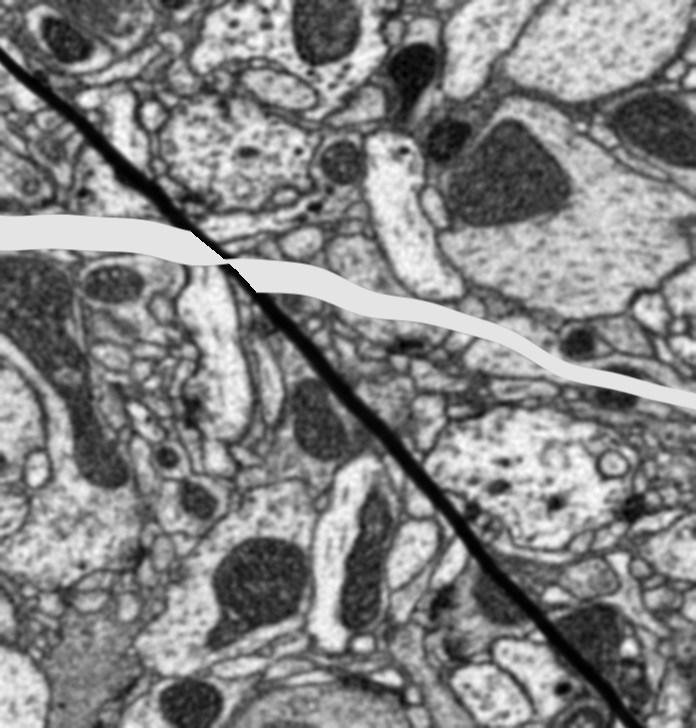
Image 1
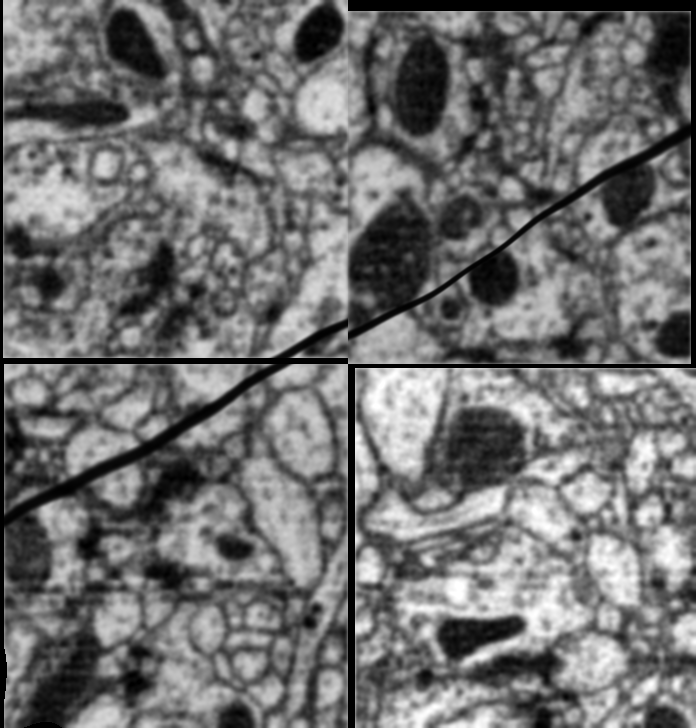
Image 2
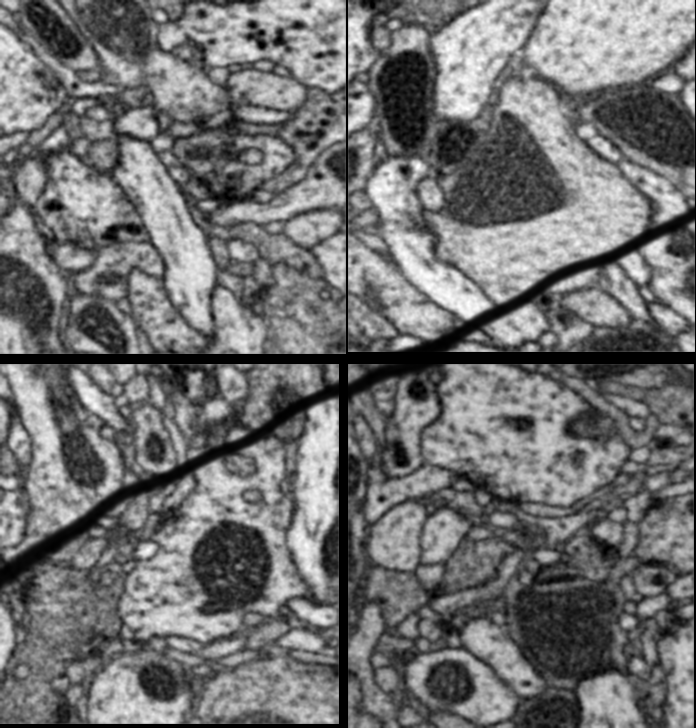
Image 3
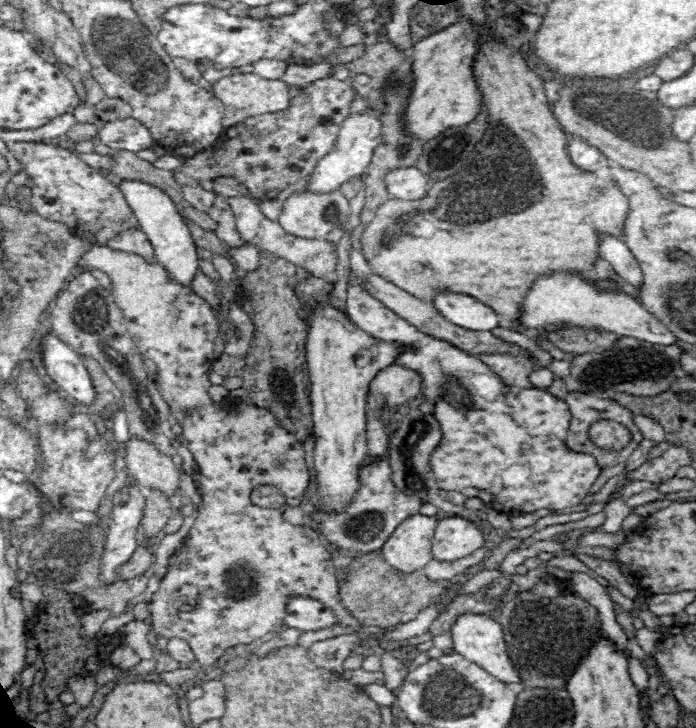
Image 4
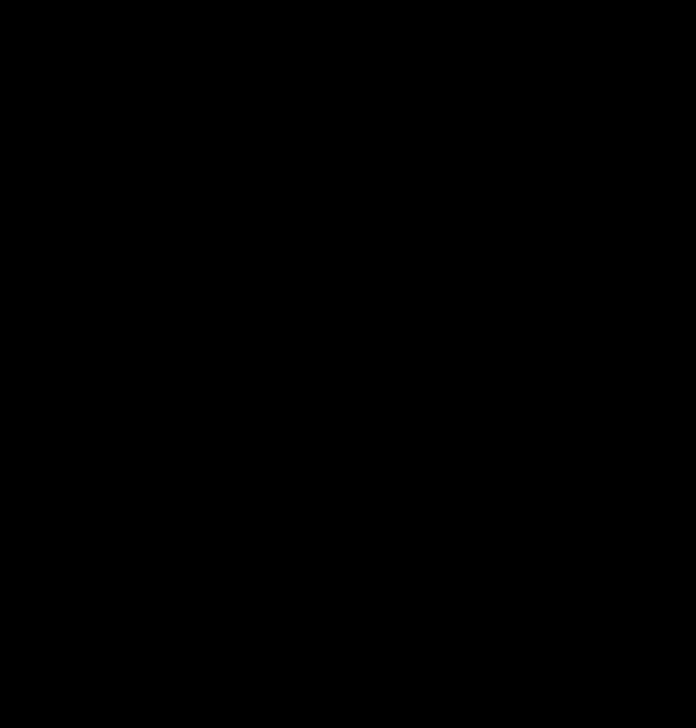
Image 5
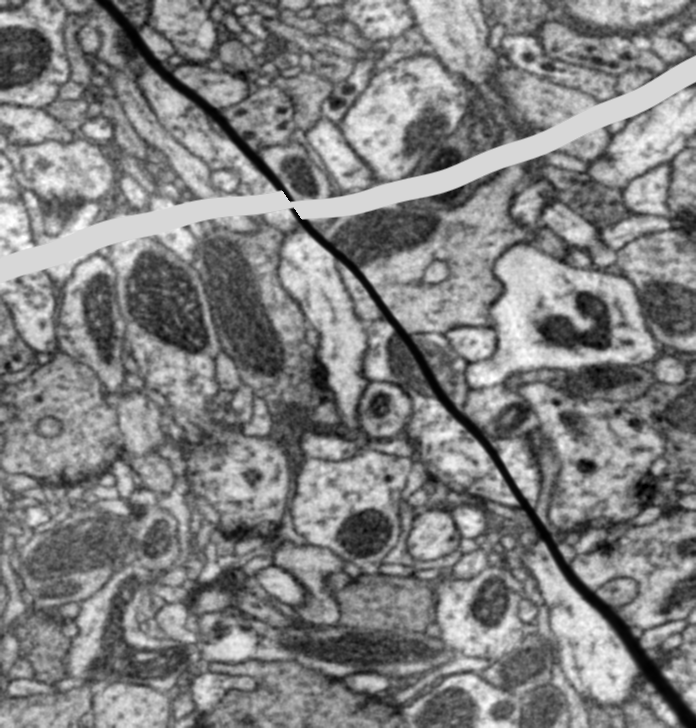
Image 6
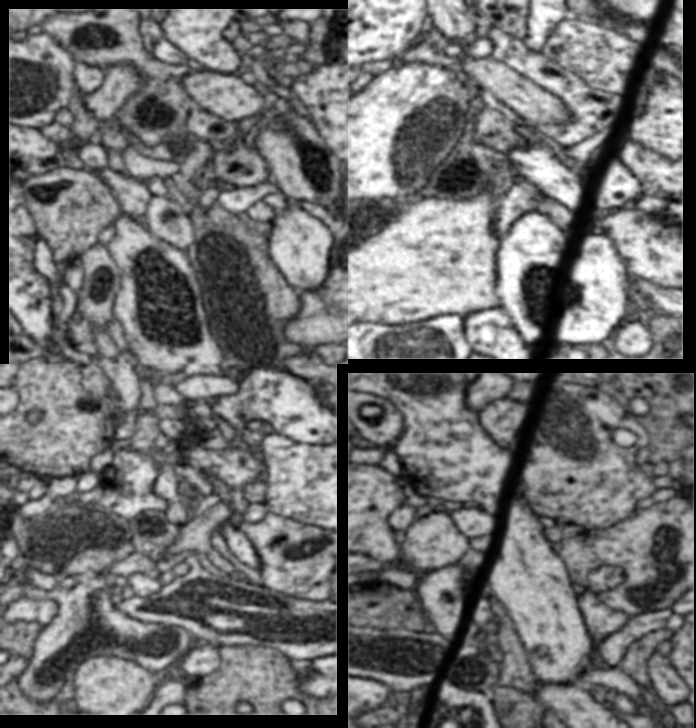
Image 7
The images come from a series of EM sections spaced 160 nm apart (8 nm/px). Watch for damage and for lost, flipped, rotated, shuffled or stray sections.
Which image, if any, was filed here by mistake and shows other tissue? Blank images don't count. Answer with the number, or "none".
2

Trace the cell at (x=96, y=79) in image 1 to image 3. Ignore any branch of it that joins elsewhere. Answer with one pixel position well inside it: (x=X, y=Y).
(x=316, y=24)

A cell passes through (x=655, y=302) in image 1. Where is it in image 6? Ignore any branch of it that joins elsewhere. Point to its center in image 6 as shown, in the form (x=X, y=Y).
(x=576, y=232)

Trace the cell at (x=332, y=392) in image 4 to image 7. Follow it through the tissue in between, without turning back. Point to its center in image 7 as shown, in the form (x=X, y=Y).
(x=299, y=244)

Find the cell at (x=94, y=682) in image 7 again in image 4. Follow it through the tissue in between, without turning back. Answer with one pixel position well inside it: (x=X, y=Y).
(x=143, y=721)

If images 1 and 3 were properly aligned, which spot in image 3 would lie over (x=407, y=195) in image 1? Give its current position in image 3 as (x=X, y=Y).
(x=418, y=196)

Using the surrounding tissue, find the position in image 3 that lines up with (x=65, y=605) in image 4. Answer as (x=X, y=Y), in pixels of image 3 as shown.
(x=43, y=577)

